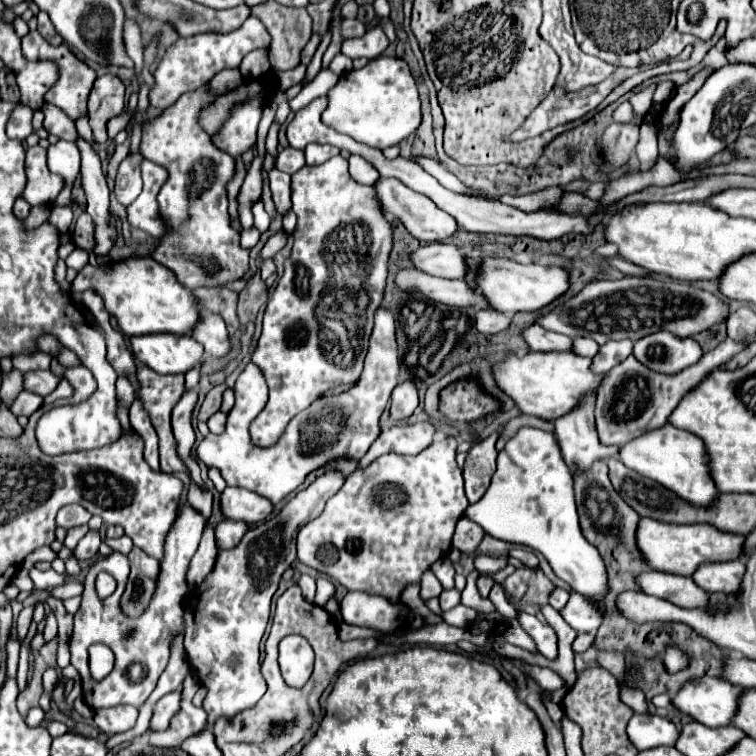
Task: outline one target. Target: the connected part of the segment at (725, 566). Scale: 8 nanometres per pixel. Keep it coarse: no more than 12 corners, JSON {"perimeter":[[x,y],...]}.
{"perimeter":[[744,564],[698,566],[692,580],[706,592],[736,594]]}

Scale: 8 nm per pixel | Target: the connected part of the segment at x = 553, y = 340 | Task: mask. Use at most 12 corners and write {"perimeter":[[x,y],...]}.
{"perimeter":[[524,328],[522,338],[538,352],[570,350],[572,338],[542,330]]}

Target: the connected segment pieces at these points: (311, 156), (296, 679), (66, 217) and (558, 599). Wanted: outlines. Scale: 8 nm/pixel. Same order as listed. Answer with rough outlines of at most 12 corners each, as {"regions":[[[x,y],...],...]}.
{"regions":[[[308,144],[306,164],[322,164],[340,154],[330,144]],[[296,634],[280,641],[280,672],[302,688],[314,667],[314,651]],[[52,208],[48,224],[68,232],[72,208]],[[556,588],[550,594],[550,606],[562,610],[570,598],[568,590]]]}

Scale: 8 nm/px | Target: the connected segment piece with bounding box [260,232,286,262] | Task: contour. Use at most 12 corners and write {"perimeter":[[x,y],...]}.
{"perimeter":[[278,232],[268,238],[260,258],[272,258],[286,244],[286,234]]}

